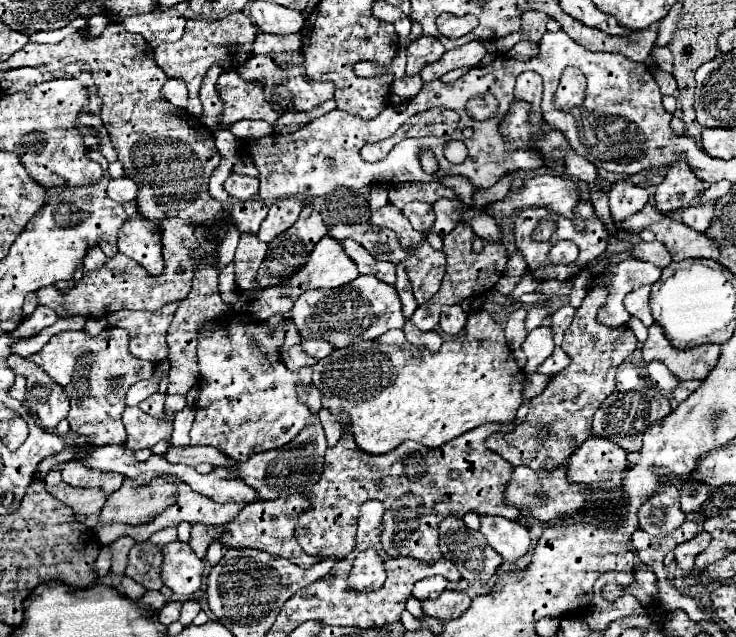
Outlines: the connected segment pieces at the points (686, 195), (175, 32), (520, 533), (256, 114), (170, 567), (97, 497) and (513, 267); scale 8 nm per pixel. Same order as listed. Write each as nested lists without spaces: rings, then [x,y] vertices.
[[[678,159],[672,167],[668,167],[664,181],[656,187],[656,209],[668,213],[672,209],[688,207],[688,201],[696,199],[702,189],[706,189],[704,181],[692,175],[686,159]]]
[[[180,3],[162,13],[144,13],[134,15],[130,19],[118,19],[126,31],[140,33],[150,47],[158,47],[162,42],[174,42],[184,34],[186,5]]]
[[[482,517],[480,533],[486,537],[490,547],[502,555],[504,561],[516,563],[530,547],[530,533],[518,521],[504,517]]]
[[[222,71],[218,77],[218,91],[224,99],[222,125],[232,125],[240,119],[262,119],[276,123],[282,113],[276,113],[266,97],[264,87],[258,81],[246,81],[238,71]]]
[[[174,541],[162,547],[164,567],[160,571],[162,583],[180,595],[194,595],[202,585],[204,563],[188,547],[188,543]]]
[[[50,471],[46,475],[44,483],[46,483],[46,491],[52,497],[56,497],[58,501],[66,503],[68,507],[72,507],[76,511],[76,519],[80,519],[80,523],[88,525],[90,529],[96,527],[100,509],[102,509],[102,505],[106,501],[104,491],[100,491],[100,489],[76,489],[76,487],[70,487],[70,485],[66,485],[62,481],[58,471]]]
[[[516,251],[514,255],[510,255],[504,273],[506,273],[508,277],[522,277],[526,271],[528,271],[528,267],[526,267],[526,263],[524,263],[524,257],[522,257],[518,251]]]

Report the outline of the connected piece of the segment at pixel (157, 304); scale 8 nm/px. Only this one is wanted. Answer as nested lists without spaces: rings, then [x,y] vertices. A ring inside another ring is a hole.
[[[166,219],[162,223],[162,253],[164,253],[164,273],[156,279],[150,277],[146,271],[142,273],[140,265],[124,255],[116,255],[114,259],[106,261],[102,269],[84,273],[80,283],[76,283],[68,293],[60,293],[54,285],[42,287],[34,295],[38,297],[40,305],[46,305],[54,309],[60,317],[70,315],[84,315],[84,317],[106,317],[108,313],[120,311],[120,309],[142,309],[142,311],[156,311],[172,301],[180,301],[190,291],[192,281],[192,257],[202,259],[204,255],[196,255],[196,249],[202,249],[204,253],[212,253],[216,247],[220,231],[216,229],[204,229],[198,225],[192,225],[182,219]]]

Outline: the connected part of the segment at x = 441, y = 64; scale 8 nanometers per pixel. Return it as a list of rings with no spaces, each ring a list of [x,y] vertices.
[[[470,41],[454,51],[446,51],[436,63],[428,63],[428,67],[424,67],[422,73],[422,81],[434,81],[438,77],[442,77],[444,73],[456,69],[456,67],[472,67],[476,65],[484,55],[486,55],[486,47],[482,41]]]

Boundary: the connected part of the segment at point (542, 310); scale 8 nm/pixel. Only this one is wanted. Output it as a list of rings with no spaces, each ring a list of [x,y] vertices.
[[[534,307],[528,311],[528,317],[526,317],[526,331],[532,331],[536,327],[540,327],[540,323],[544,321],[544,317],[548,315],[546,307]]]

